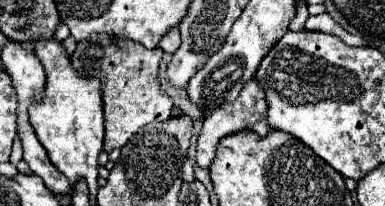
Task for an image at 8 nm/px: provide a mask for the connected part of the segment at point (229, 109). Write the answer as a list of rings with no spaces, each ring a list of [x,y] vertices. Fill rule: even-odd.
[[[255,78],[247,80],[241,94],[233,100],[233,102],[227,102],[223,106],[219,106],[217,110],[213,110],[205,122],[203,122],[203,130],[201,130],[201,136],[199,136],[199,146],[197,146],[197,156],[195,156],[195,162],[199,168],[205,168],[209,170],[213,158],[215,158],[215,146],[217,146],[217,140],[227,136],[227,134],[233,134],[233,132],[241,132],[241,130],[253,130],[257,132],[261,138],[269,132],[269,124],[267,124],[267,102],[265,102],[265,92],[263,88],[257,84]]]

